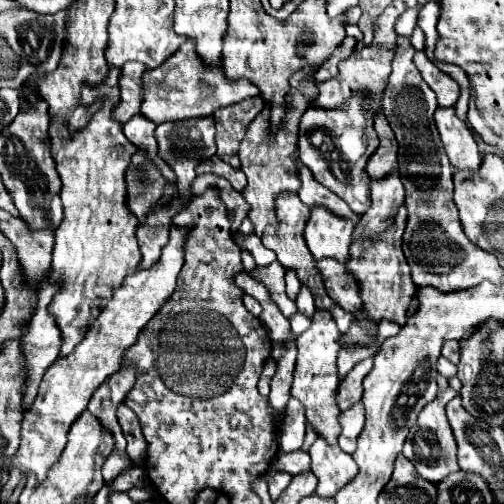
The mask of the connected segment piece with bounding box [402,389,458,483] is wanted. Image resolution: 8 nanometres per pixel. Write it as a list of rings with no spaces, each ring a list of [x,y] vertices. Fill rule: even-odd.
[[[452,389],[440,391],[440,395],[432,403],[428,403],[428,407],[424,407],[424,411],[420,411],[418,421],[412,427],[412,431],[408,433],[408,439],[402,449],[402,453],[414,463],[420,477],[424,477],[430,483],[440,483],[446,475],[458,471],[456,441],[454,441],[454,435],[452,435],[452,429],[446,419],[446,411],[444,411],[444,407],[450,399],[452,399]]]

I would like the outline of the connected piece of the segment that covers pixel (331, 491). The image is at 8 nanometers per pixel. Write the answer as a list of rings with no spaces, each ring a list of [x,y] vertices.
[[[316,439],[310,447],[312,473],[318,477],[316,493],[320,497],[334,497],[344,485],[352,481],[358,467],[356,461],[340,451],[338,445],[328,445],[324,439]]]

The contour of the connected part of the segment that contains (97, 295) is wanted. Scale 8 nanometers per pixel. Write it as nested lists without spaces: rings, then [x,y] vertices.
[[[110,67],[108,77],[100,85],[86,85],[82,89],[82,105],[90,107],[96,99],[102,99],[102,107],[84,129],[68,131],[64,123],[51,123],[49,127],[50,142],[60,138],[64,145],[64,155],[56,157],[62,179],[60,199],[64,205],[64,221],[56,229],[50,271],[50,277],[60,281],[60,293],[50,303],[50,313],[56,317],[64,341],[60,355],[70,355],[90,331],[90,303],[94,299],[106,303],[112,297],[112,291],[120,287],[124,277],[135,271],[142,261],[136,241],[138,219],[126,205],[126,169],[136,147],[124,137],[122,125],[112,119],[112,111],[116,109],[116,103],[120,103],[120,75],[120,69]]]

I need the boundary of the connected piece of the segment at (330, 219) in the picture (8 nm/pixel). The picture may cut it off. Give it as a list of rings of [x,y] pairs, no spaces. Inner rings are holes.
[[[312,209],[312,217],[304,229],[304,239],[314,259],[332,257],[346,263],[352,231],[354,225],[348,219],[336,217],[326,209]]]

